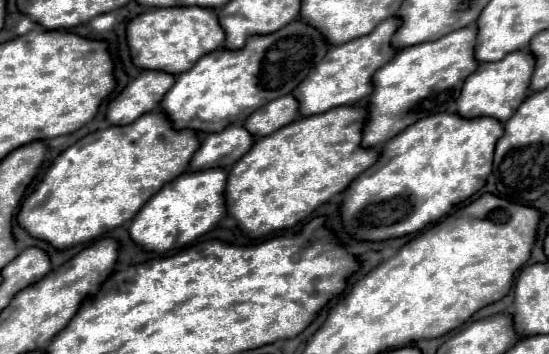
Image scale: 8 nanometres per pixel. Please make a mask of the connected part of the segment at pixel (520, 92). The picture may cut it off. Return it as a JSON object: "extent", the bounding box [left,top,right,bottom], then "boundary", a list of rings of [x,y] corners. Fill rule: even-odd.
{"extent":[456,50,532,124],"boundary":[[[526,50],[512,52],[498,62],[478,64],[476,72],[468,76],[468,80],[464,80],[460,100],[456,100],[456,114],[466,120],[490,116],[504,124],[504,120],[508,120],[508,116],[512,116],[512,112],[516,112],[516,108],[526,98],[530,76],[532,76],[532,56],[528,56]]]}

